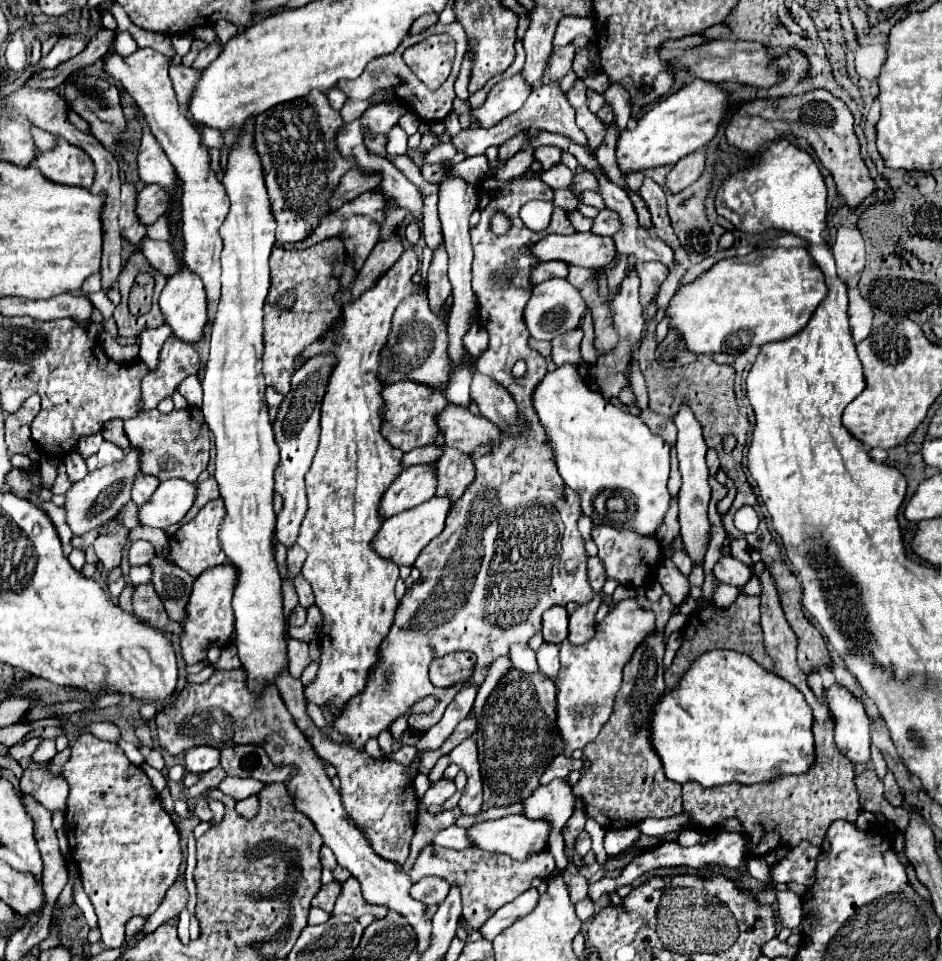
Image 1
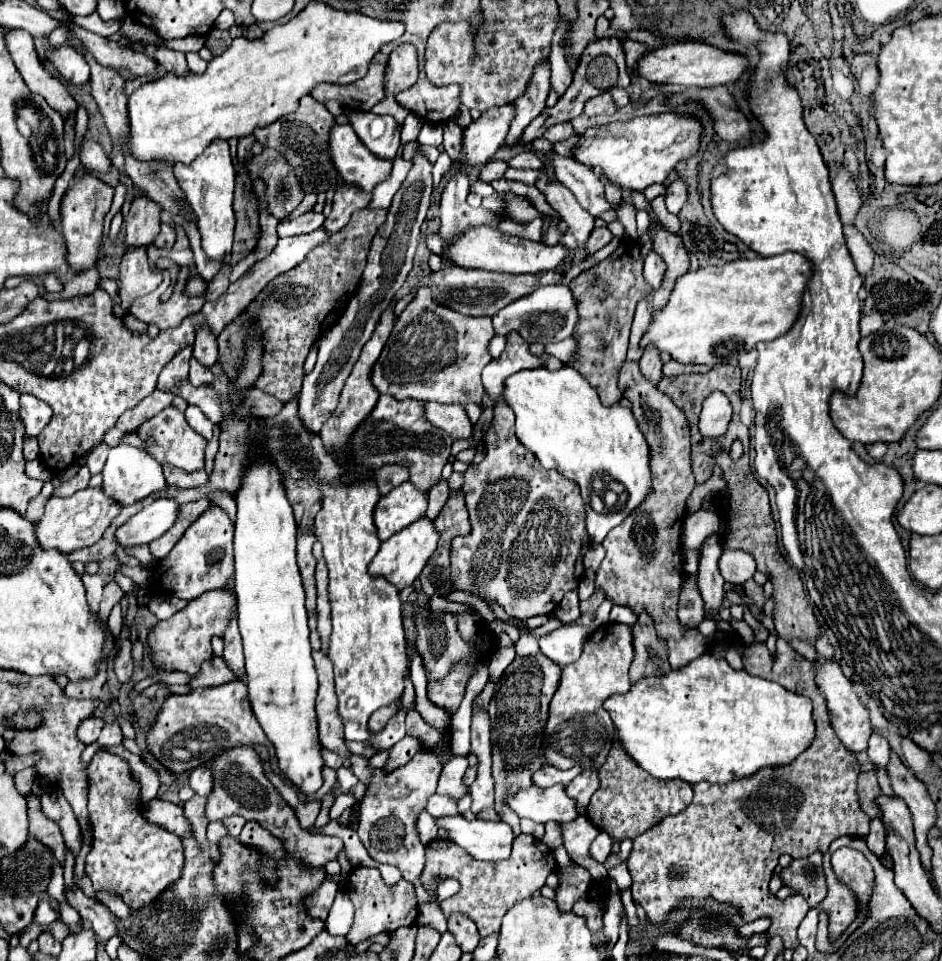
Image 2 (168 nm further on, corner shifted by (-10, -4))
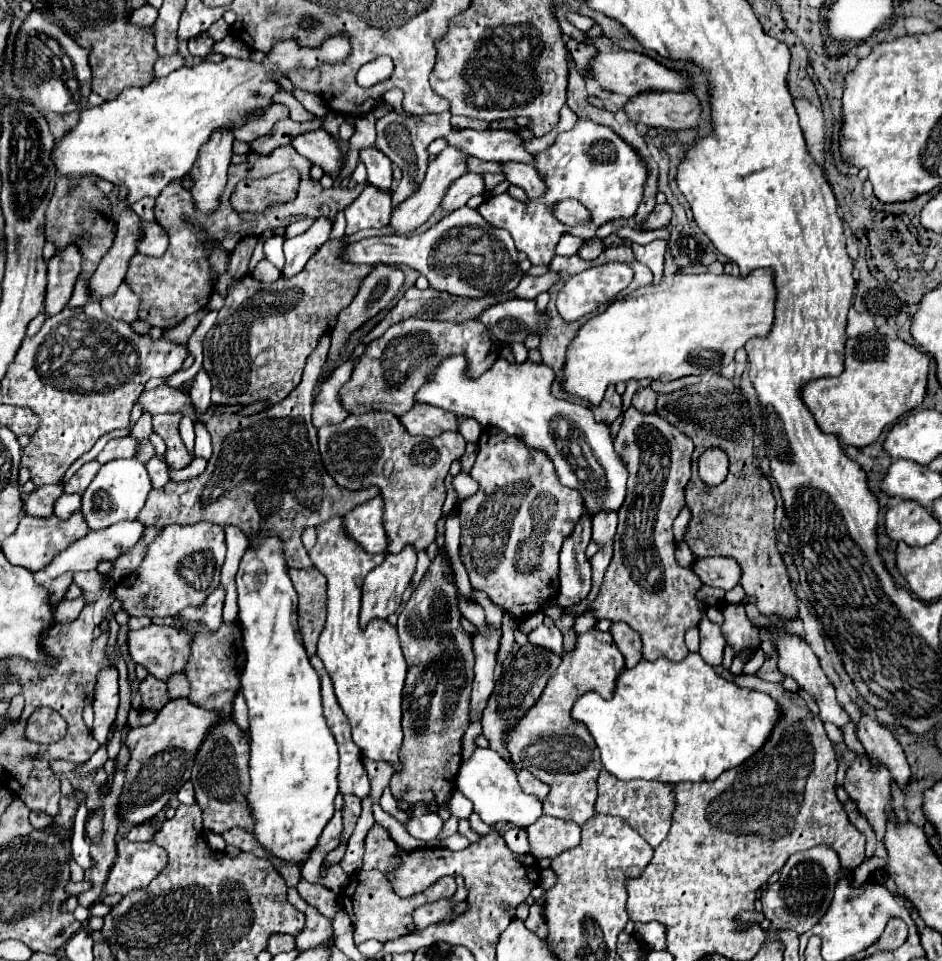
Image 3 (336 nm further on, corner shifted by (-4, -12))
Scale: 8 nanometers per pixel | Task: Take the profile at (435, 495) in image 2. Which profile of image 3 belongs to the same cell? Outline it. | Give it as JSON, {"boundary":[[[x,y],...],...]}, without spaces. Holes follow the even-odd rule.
{"boundary":[[[423,549],[417,553],[416,571],[412,577],[412,585],[414,589],[421,582],[422,578],[429,568],[430,563],[431,561],[426,552],[426,549]]]}

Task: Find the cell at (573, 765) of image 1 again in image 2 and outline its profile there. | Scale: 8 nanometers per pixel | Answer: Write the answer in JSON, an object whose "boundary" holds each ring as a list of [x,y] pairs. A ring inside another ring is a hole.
{"boundary":[[[546,765],[546,767],[538,769],[538,771],[532,775],[532,783],[538,785],[538,787],[552,787],[554,783],[566,785],[566,783],[570,783],[580,771],[582,771],[582,767],[572,767],[572,769],[568,769],[568,771],[560,771],[560,769],[556,769],[556,767],[548,767],[548,765]]]}

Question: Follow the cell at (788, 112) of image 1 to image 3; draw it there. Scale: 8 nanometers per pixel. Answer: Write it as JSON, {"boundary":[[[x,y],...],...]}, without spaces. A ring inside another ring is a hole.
{"boundary":[[[644,93],[628,99],[624,105],[626,115],[634,123],[644,123],[650,127],[662,127],[670,131],[696,129],[702,105],[692,93]]]}

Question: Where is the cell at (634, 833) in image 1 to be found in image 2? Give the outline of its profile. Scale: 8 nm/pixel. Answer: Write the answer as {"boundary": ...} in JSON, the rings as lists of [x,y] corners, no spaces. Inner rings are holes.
{"boundary":[[[600,831],[600,835],[590,845],[590,857],[596,859],[598,863],[604,863],[606,857],[610,855],[610,851],[612,851],[612,839],[604,831]]]}

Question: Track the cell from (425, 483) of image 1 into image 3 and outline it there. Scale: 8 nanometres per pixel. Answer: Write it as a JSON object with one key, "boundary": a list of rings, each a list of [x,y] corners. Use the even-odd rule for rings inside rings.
{"boundary":[[[374,497],[368,503],[350,511],[346,519],[346,531],[356,539],[368,553],[386,553],[388,535],[382,525],[384,499]]]}

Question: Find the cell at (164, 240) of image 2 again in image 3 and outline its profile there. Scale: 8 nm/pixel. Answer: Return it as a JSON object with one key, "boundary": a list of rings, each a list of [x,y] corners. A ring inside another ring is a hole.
{"boundary":[[[142,221],[142,227],[144,227],[144,239],[140,241],[138,253],[150,255],[150,257],[164,255],[166,247],[168,247],[168,235],[166,235],[166,231],[156,221],[152,221],[152,223]]]}

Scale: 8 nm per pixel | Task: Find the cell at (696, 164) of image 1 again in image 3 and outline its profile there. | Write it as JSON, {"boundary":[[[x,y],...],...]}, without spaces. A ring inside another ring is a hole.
{"boundary":[[[662,203],[662,205],[656,205],[652,215],[644,221],[642,229],[660,229],[660,227],[668,227],[670,225],[670,219],[672,219],[672,207],[668,203]]]}

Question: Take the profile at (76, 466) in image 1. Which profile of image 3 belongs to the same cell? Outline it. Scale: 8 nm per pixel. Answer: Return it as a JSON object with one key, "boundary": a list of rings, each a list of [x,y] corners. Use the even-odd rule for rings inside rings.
{"boundary":[[[62,483],[38,487],[36,491],[30,493],[30,499],[22,505],[22,509],[24,509],[24,513],[34,515],[34,517],[48,517],[48,515],[52,515],[54,503],[60,495],[64,495]]]}

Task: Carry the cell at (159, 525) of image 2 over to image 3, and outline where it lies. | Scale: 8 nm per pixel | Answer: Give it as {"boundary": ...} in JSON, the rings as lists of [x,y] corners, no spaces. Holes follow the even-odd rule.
{"boundary":[[[120,521],[120,523],[114,523],[110,527],[104,527],[104,529],[98,529],[98,531],[90,531],[90,535],[86,535],[84,539],[76,541],[72,547],[68,547],[66,551],[62,551],[46,569],[44,573],[54,579],[66,571],[88,571],[88,569],[96,569],[96,565],[100,561],[114,561],[116,557],[120,557],[122,553],[130,551],[142,537],[144,533],[144,525],[138,523],[138,521]]]}

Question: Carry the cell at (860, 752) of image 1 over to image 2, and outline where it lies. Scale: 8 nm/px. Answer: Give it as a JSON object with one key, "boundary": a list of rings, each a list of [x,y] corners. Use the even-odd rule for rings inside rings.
{"boundary":[[[816,659],[812,667],[814,667],[814,681],[818,683],[818,689],[826,697],[828,711],[830,711],[830,725],[834,733],[838,735],[838,739],[844,743],[848,751],[866,751],[872,733],[872,723],[868,717],[868,709],[860,703],[860,699],[852,691],[852,683],[844,677],[840,665],[834,659]]]}

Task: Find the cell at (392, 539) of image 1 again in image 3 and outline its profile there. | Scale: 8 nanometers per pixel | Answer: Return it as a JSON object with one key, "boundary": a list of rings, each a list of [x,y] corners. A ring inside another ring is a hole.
{"boundary":[[[406,545],[400,553],[386,553],[386,559],[374,567],[362,585],[362,609],[360,609],[360,625],[368,623],[374,617],[386,619],[390,613],[394,613],[400,607],[402,593],[410,585],[410,579],[416,571],[416,549],[412,545]]]}

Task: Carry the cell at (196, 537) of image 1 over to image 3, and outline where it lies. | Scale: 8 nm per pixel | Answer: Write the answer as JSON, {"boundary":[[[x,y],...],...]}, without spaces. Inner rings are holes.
{"boundary":[[[200,521],[194,525],[168,525],[162,529],[158,539],[148,545],[142,565],[114,587],[116,599],[122,601],[122,609],[132,617],[174,617],[184,607],[202,605],[204,599],[220,585],[220,567],[224,563],[224,555],[224,529],[216,527],[216,523]]]}

